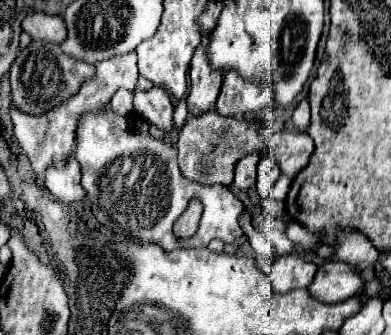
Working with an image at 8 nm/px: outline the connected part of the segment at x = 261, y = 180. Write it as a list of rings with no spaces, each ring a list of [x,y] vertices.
[[[270,153],[262,155],[262,159],[260,159],[260,163],[258,163],[258,181],[256,181],[256,189],[258,189],[258,195],[260,195],[262,199],[268,197],[270,189],[274,187],[276,179],[278,179],[280,175],[282,175],[282,171],[280,171],[280,167],[276,165],[274,157],[272,157]]]

